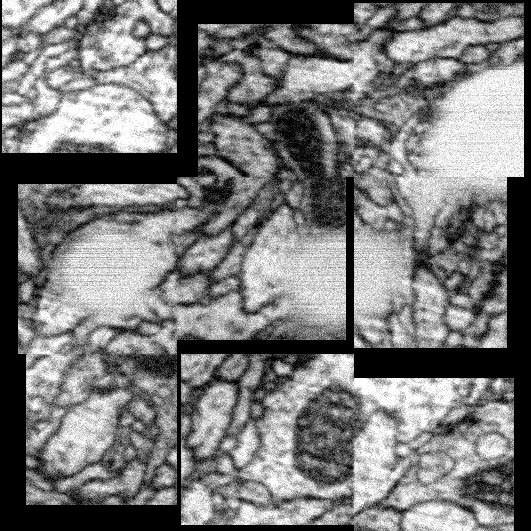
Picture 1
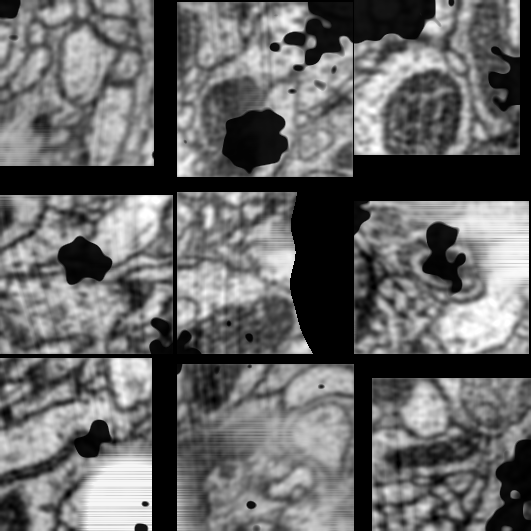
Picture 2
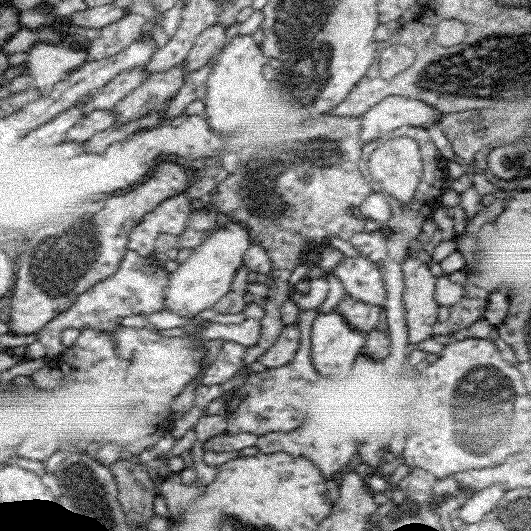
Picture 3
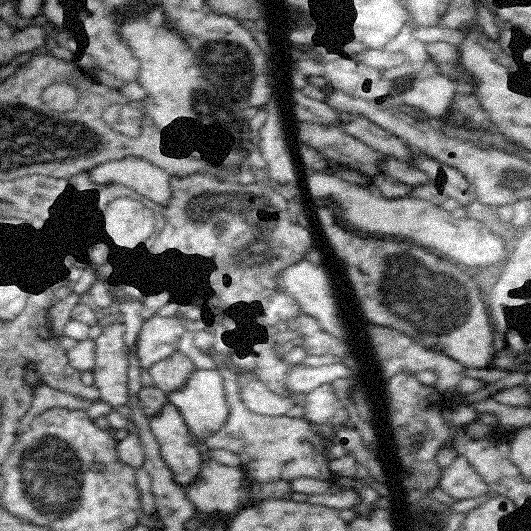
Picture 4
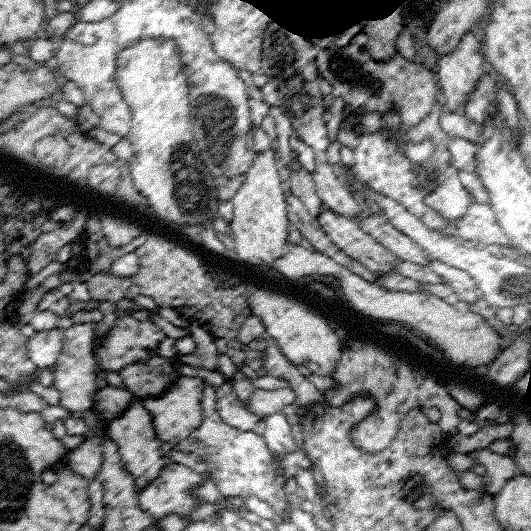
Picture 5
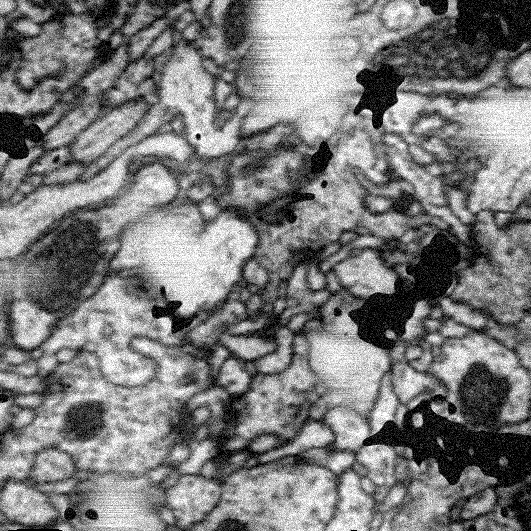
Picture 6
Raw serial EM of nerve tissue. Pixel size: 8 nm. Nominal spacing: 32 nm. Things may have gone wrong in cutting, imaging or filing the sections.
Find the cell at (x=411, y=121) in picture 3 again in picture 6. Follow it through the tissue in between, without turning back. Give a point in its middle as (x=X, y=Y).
(x=317, y=124)

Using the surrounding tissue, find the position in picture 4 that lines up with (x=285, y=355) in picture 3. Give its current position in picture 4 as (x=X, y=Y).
(x=258, y=404)

